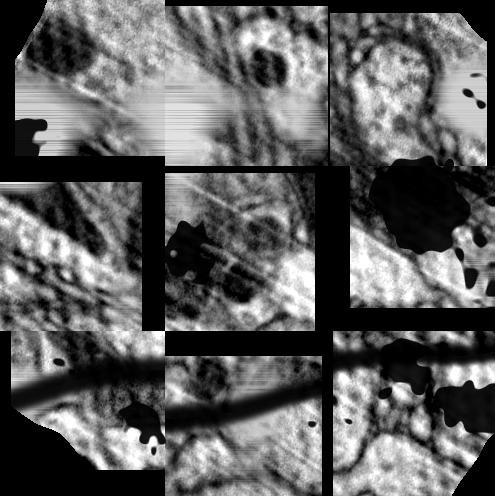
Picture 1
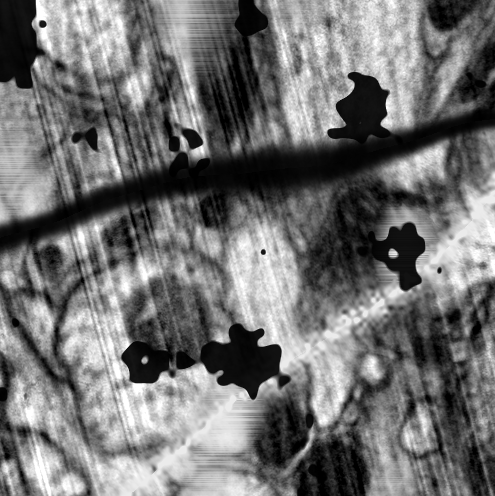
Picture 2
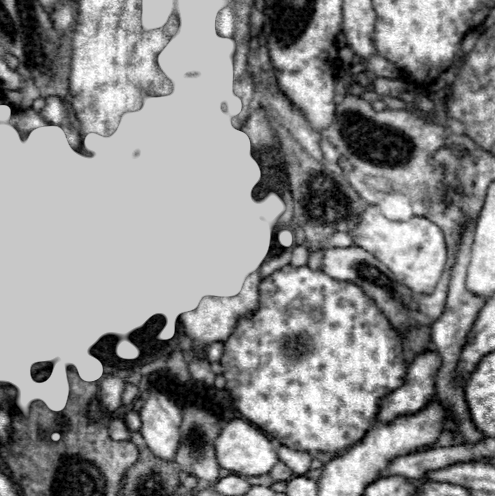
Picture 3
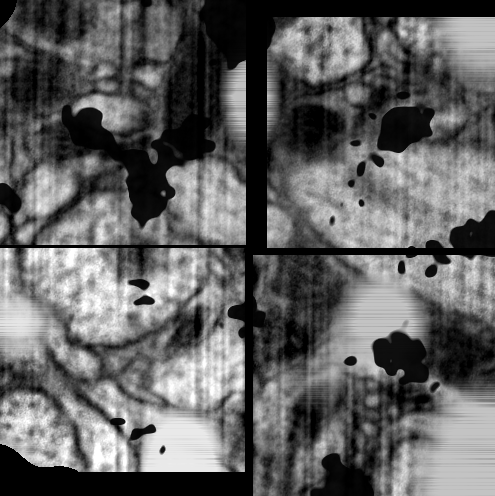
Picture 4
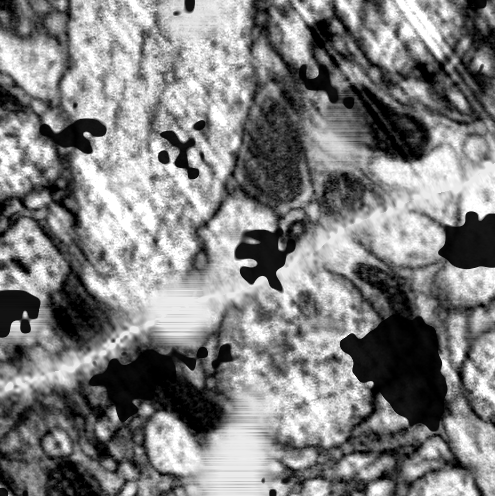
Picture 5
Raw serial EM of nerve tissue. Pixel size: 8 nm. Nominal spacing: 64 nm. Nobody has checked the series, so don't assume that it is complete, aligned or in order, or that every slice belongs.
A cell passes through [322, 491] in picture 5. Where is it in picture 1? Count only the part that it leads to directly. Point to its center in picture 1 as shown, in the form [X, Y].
[422, 425]

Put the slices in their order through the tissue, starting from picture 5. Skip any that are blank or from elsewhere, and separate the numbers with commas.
5, 3, 4, 2, 1

